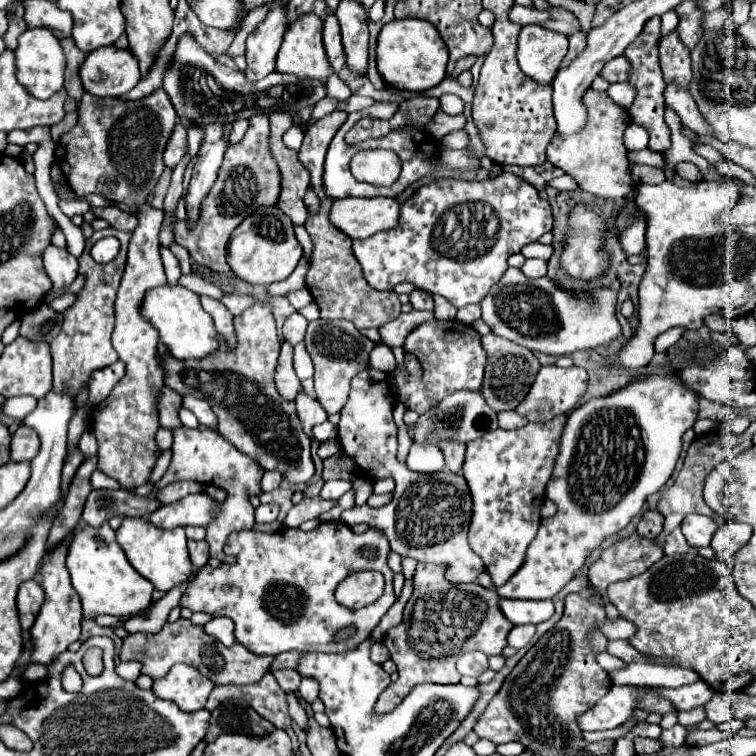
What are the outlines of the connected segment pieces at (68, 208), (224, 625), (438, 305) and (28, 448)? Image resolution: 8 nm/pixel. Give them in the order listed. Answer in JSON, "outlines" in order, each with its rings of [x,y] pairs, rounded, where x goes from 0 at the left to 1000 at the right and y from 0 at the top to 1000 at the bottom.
{"outlines":[[[[78,263],[78,274],[81,279],[89,284],[89,287],[97,287],[97,284],[110,284],[120,276],[120,271],[110,263],[102,263],[102,266],[89,266],[89,263]]],[[[282,816],[271,827],[271,835],[279,837],[282,843],[287,843],[300,856],[306,856],[311,851],[311,843],[308,843],[308,821],[303,816]]],[[[573,393],[574,397],[574,419],[578,423],[601,423],[604,415],[604,409],[597,403],[597,401],[591,401],[591,396],[586,396],[586,393]]],[[[28,562],[15,581],[15,610],[41,610],[52,597],[52,578],[41,565]]]]}

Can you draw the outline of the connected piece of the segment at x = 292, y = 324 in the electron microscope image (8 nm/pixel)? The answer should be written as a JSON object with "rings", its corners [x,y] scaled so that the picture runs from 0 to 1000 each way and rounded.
{"rings":[[[388,414],[385,419],[380,419],[380,425],[374,427],[374,448],[385,456],[393,456],[396,451],[401,451],[401,438],[406,433],[406,422],[398,419],[396,414]]]}

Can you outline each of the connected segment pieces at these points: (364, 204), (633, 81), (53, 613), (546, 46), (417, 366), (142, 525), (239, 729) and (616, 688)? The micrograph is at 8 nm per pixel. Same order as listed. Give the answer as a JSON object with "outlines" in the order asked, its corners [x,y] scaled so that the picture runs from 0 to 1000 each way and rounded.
{"outlines":[[[[459,261],[459,263],[440,266],[435,290],[443,300],[448,300],[464,316],[480,316],[480,313],[491,313],[501,306],[517,306],[528,295],[528,279],[530,279],[530,269],[517,261],[491,261],[491,263]]],[[[861,22],[851,41],[845,44],[845,49],[840,54],[835,54],[827,65],[827,78],[832,83],[832,104],[829,110],[840,115],[843,126],[840,126],[840,134],[832,144],[832,152],[840,163],[848,163],[856,173],[858,173],[858,197],[861,200],[882,200],[888,194],[888,173],[877,157],[877,149],[880,149],[880,131],[877,131],[877,118],[880,118],[880,110],[877,110],[877,99],[874,99],[874,89],[872,89],[872,36],[874,36],[874,25],[866,25]]],[[[89,716],[81,718],[73,729],[62,731],[57,737],[52,763],[54,763],[54,776],[60,782],[60,795],[52,806],[52,813],[41,829],[41,851],[44,851],[44,864],[41,864],[41,877],[52,880],[67,880],[89,856],[104,845],[107,837],[107,813],[104,813],[104,790],[99,787],[99,779],[91,771],[89,750],[86,750],[86,734],[89,734]]],[[[694,33],[687,44],[687,89],[713,110],[729,110],[750,70],[750,49],[713,33]]],[[[575,425],[554,430],[533,454],[536,488],[522,488],[517,493],[517,515],[525,530],[536,530],[541,541],[560,546],[570,536],[581,533],[586,525],[604,515],[634,515],[639,504],[642,464],[636,459],[636,446],[623,430],[607,425]]],[[[168,684],[168,687],[163,687],[160,697],[155,700],[155,718],[163,724],[171,745],[179,750],[179,755],[187,758],[192,766],[197,766],[205,774],[205,779],[210,779],[210,782],[224,782],[226,776],[242,771],[255,753],[255,747],[250,742],[247,710],[245,710],[242,697],[213,700],[189,684]]],[[[306,925],[292,930],[279,943],[279,959],[271,972],[271,980],[284,980],[292,970],[321,970],[332,975],[351,975],[364,962],[348,951],[343,943],[332,938],[329,930],[321,930],[321,925]]],[[[811,906],[806,917],[766,948],[771,967],[800,967],[824,959],[848,927],[851,914],[843,906]]]]}

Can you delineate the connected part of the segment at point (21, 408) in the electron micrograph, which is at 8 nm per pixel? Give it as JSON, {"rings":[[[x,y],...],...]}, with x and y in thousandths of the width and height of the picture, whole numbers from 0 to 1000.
{"rings":[[[30,522],[30,525],[9,528],[4,536],[4,544],[17,554],[33,554],[46,538],[49,538],[49,528]]]}

